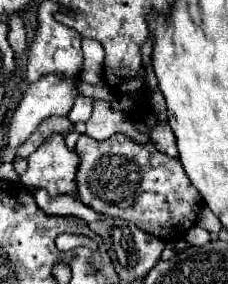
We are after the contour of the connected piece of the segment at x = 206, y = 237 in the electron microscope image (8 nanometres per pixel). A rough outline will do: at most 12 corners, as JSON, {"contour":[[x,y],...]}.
{"contour":[[194,227],[186,233],[190,245],[206,245],[210,233],[202,227]]}

